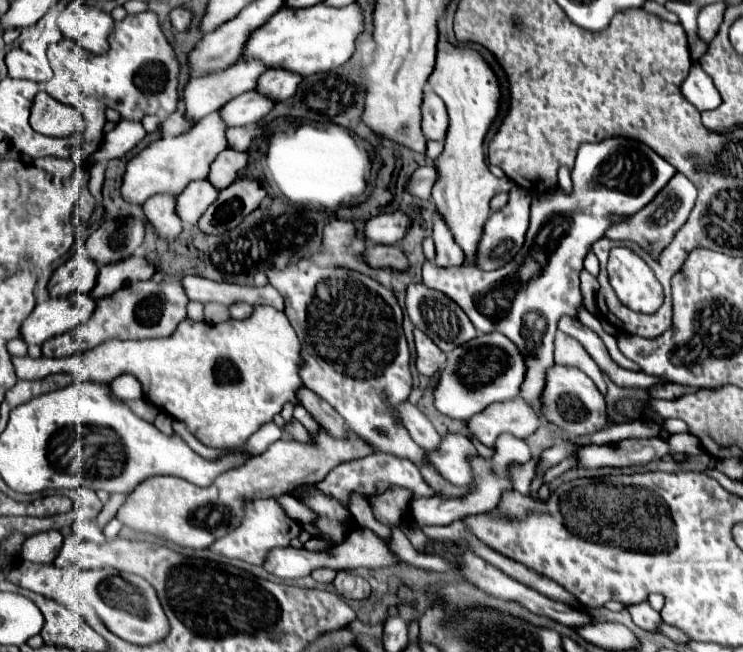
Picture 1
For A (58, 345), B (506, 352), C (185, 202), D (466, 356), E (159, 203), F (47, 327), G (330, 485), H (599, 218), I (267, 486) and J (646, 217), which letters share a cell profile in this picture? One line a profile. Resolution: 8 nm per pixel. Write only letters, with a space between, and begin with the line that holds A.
A
B D
C
E
F
G
H
I
J

